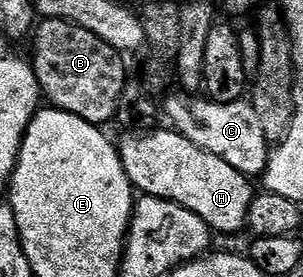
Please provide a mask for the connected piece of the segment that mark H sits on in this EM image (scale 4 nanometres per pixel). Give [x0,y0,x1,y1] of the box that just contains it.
[118,127,254,234]

